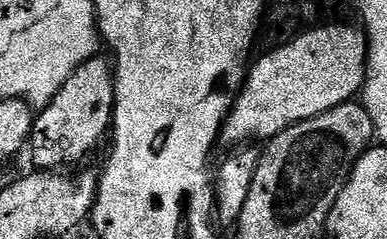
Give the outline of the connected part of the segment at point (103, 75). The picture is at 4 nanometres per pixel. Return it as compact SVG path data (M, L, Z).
M96 54L92 60L87 60L61 86L53 98L34 117L31 125L31 139L29 141L29 152L31 148L31 160L35 163L34 167L39 170L67 170L70 164L79 164L99 143L108 135L109 129L113 124L115 114L115 73L110 59L102 60L102 55Z

